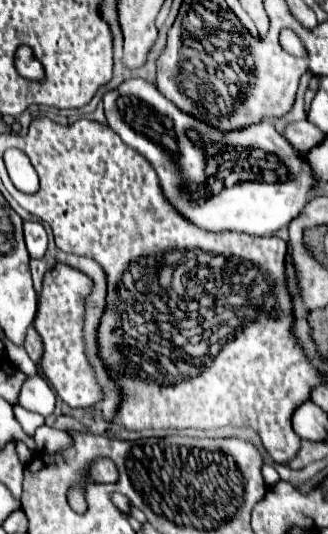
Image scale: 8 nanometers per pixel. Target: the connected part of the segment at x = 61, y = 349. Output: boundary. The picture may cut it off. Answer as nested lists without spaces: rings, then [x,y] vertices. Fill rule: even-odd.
[[[58,265],[44,275],[44,289],[38,303],[38,313],[34,319],[34,329],[40,333],[44,343],[42,369],[46,379],[56,389],[58,397],[70,407],[88,407],[100,401],[102,393],[94,379],[94,373],[84,357],[82,341],[82,321],[84,321],[84,297],[90,291],[90,279],[74,271],[72,267]]]

